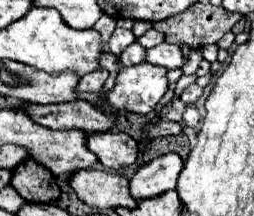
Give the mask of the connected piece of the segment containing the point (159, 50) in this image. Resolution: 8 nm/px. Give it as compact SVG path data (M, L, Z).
M160 44L154 46L146 52L146 62L150 64L158 64L158 66L166 66L166 68L184 68L188 64L188 60L184 58L182 50L176 44Z

